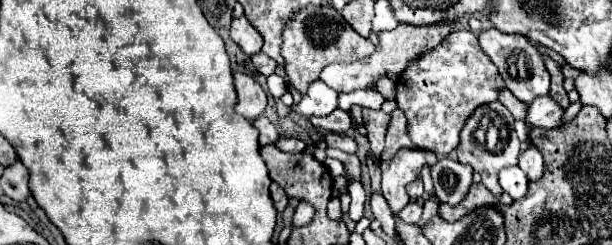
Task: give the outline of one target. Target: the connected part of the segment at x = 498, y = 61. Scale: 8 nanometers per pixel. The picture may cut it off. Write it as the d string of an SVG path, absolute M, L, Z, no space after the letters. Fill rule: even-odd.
M487 29L479 35L481 49L489 55L489 59L499 67L499 75L505 81L505 87L523 103L531 103L539 95L549 93L549 73L543 65L541 53L523 37L523 35L507 35L497 29Z

